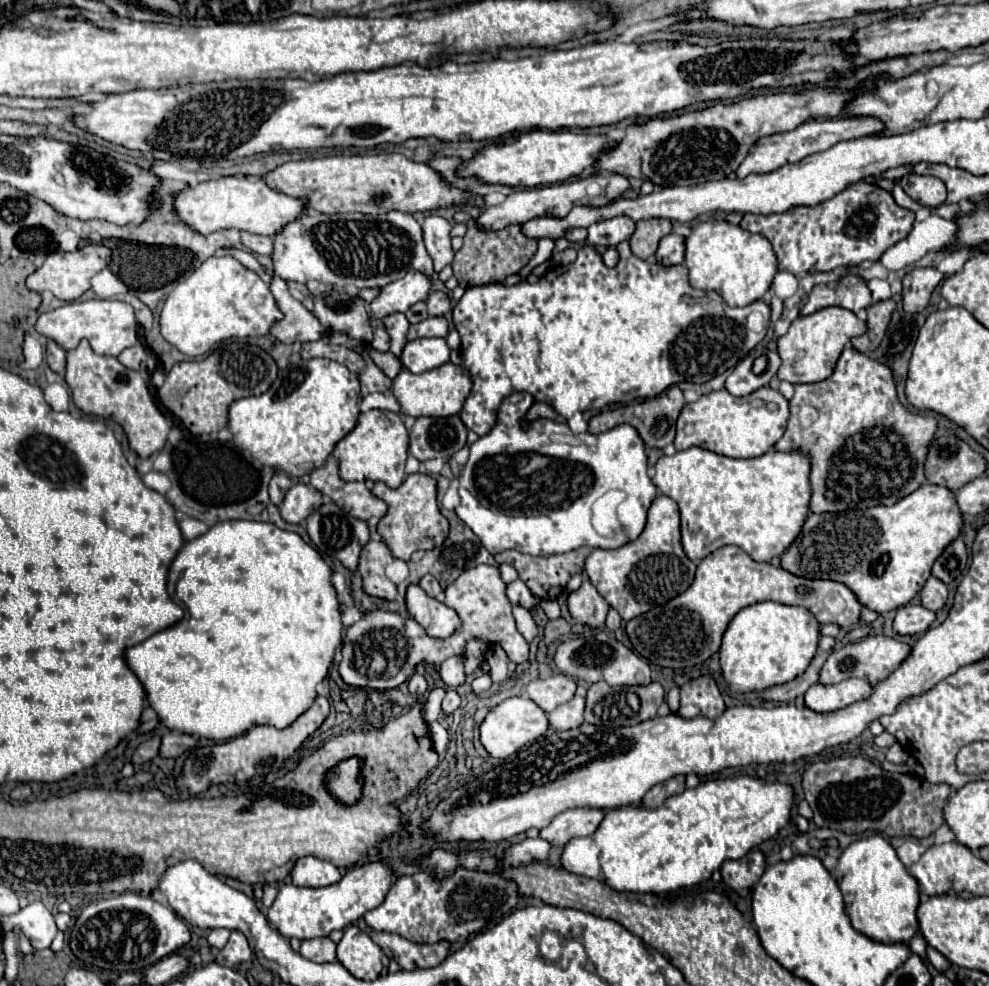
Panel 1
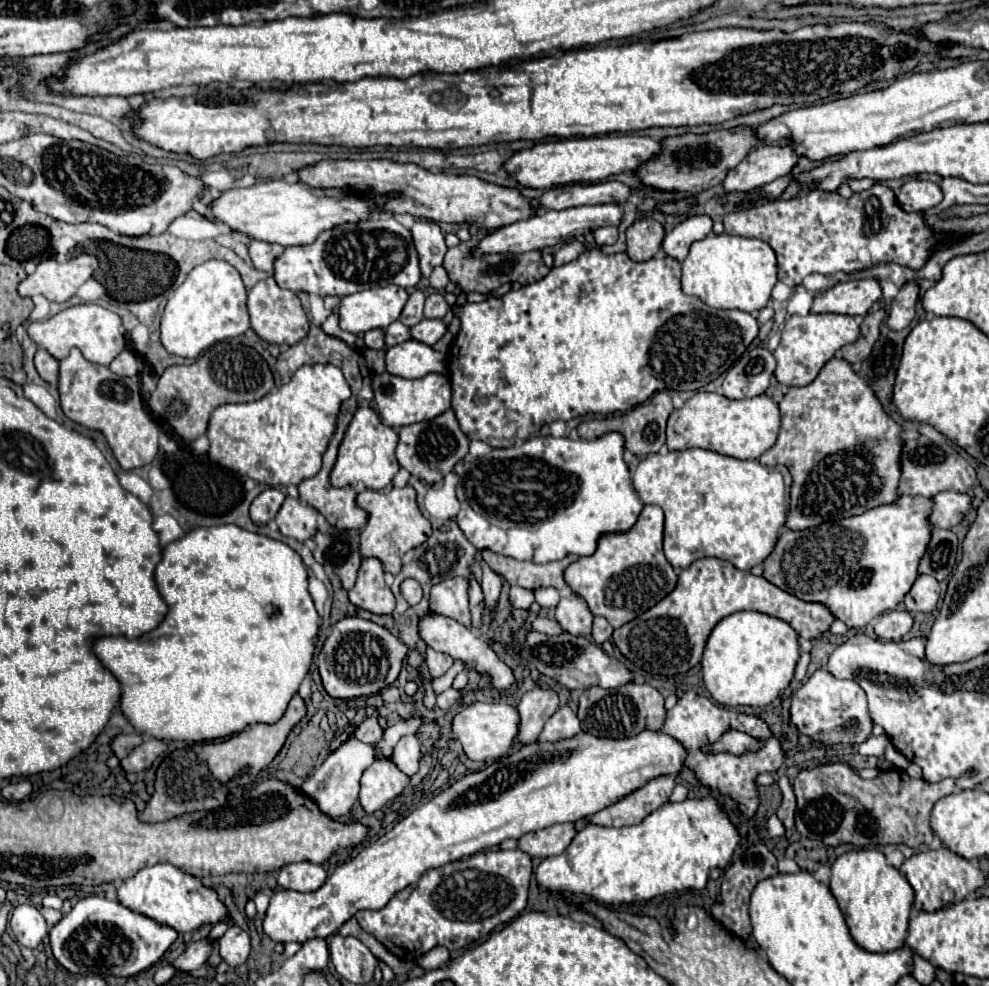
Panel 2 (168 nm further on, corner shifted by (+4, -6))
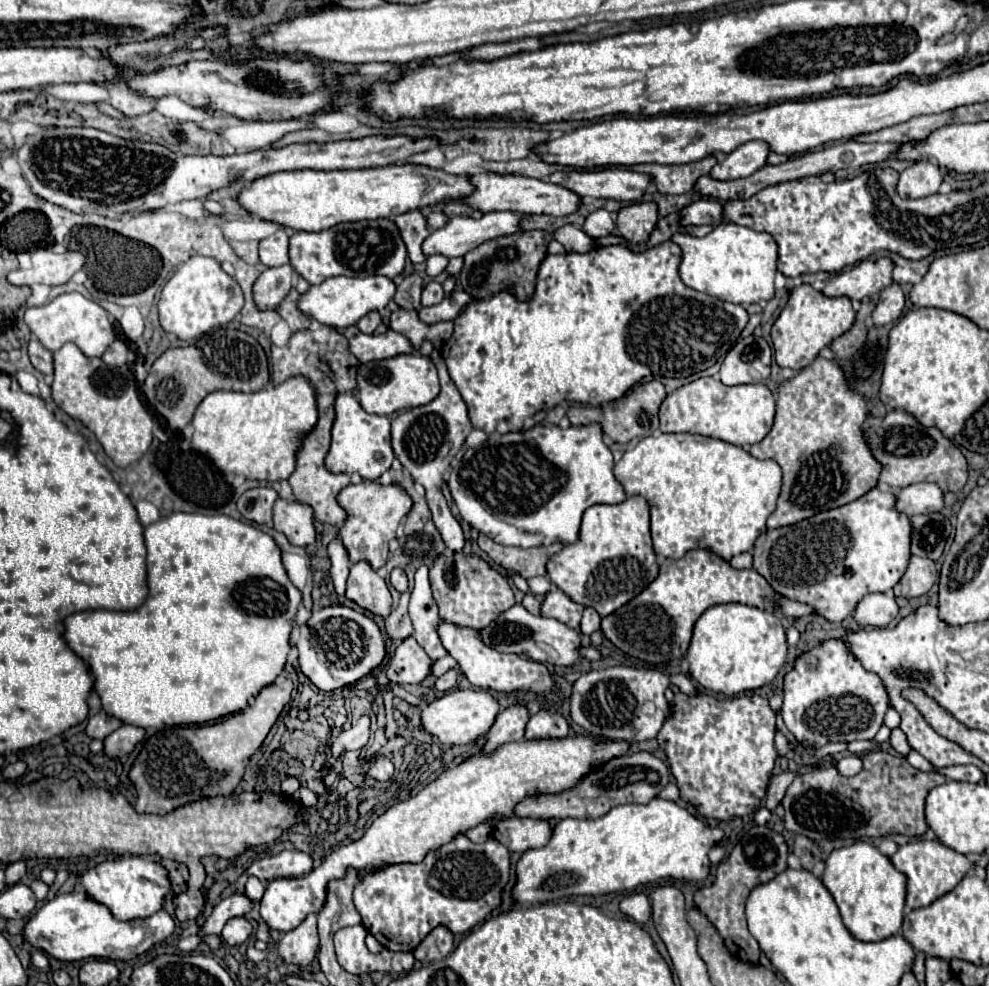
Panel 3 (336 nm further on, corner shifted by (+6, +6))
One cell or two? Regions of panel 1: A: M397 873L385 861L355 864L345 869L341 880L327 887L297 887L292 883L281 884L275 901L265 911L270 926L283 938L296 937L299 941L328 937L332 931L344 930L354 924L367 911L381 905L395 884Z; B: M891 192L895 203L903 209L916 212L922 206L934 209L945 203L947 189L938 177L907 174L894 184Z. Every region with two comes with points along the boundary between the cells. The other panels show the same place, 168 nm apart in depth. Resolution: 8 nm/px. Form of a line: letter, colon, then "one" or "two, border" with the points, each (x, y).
A: one
B: two, border (897, 182), (913, 200), (922, 205)

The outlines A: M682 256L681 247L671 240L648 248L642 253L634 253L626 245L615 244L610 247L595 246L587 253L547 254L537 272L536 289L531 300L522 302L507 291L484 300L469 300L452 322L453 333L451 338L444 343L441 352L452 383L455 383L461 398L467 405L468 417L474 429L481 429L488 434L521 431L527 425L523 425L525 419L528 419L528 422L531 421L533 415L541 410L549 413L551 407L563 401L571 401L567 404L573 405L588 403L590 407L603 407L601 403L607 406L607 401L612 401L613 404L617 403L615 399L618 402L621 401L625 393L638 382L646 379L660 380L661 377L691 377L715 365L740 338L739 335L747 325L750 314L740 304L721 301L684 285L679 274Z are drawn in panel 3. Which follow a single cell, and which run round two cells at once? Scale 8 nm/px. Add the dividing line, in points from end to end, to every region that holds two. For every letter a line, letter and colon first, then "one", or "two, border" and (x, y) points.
A: one

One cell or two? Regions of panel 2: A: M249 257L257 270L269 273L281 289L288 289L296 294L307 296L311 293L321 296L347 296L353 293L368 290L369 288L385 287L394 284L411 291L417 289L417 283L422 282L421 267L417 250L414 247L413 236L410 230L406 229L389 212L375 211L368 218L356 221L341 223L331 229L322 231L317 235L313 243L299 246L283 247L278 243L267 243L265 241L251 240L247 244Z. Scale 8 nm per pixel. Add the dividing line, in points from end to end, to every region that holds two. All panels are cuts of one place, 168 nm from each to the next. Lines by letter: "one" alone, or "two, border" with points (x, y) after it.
A: two, border (284, 247), (273, 260), (272, 275)

